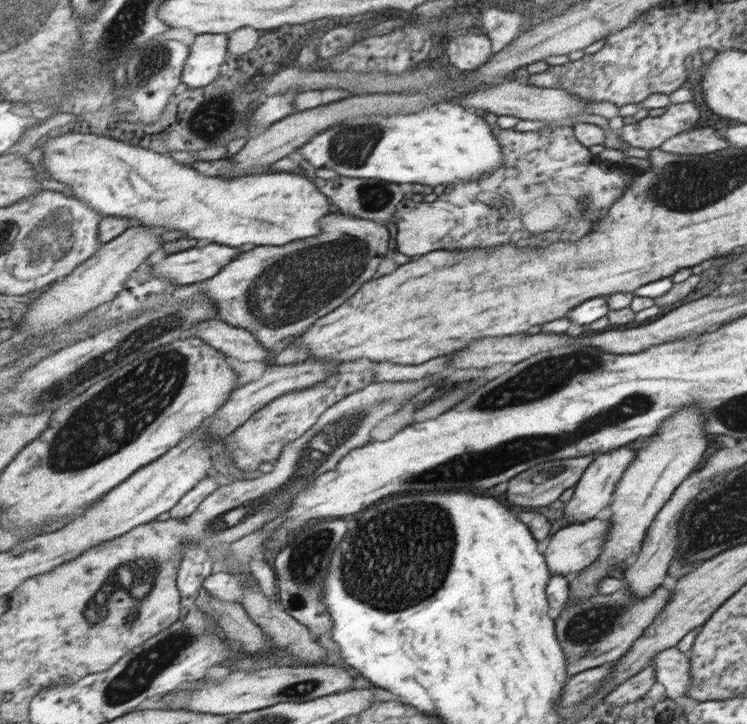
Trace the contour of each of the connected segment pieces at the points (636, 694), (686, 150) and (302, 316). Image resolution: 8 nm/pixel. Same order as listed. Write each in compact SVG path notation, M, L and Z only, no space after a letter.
M647 665L637 674L629 677L626 681L612 688L603 698L602 702L612 704L613 706L623 706L629 702L640 702L642 696L651 688L655 682L653 667Z
M695 127L687 132L680 132L664 140L659 150L679 155L709 154L724 150L729 143L723 140L711 127Z
M336 212L320 218L319 226L322 232L317 236L291 241L281 246L254 246L251 250L235 256L211 278L198 283L179 285L173 294L162 298L158 304L153 304L153 307L170 302L190 302L194 294L202 292L216 306L216 314L220 320L229 326L237 326L250 332L259 340L263 349L271 350L273 355L277 355L293 342L291 338L299 337L307 326L331 312L345 298L349 298L363 282L367 282L387 252L389 233L383 223Z

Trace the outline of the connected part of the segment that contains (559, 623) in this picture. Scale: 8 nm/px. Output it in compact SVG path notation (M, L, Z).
M668 584L659 585L654 591L651 591L651 594L643 598L634 597L630 590L623 586L612 594L601 595L599 593L580 600L574 605L564 605L554 620L554 628L566 657L567 676L619 661L632 648L633 643L651 626L651 622L659 616L664 606L668 604L668 600L670 600Z

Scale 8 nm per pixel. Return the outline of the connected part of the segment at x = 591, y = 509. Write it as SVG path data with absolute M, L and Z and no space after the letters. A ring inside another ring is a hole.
M633 444L623 445L607 453L600 453L586 466L585 472L579 478L578 483L573 488L570 499L565 504L565 518L569 520L570 525L592 519L601 508L609 504L609 498L611 498L611 492L613 492L615 483L621 479L623 470L635 458L633 446Z

